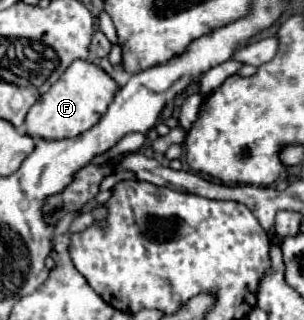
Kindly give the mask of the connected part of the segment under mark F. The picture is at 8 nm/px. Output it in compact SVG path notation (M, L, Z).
M74 61L60 79L30 107L24 127L26 135L40 137L40 139L66 139L76 137L84 131L88 131L92 125L100 121L104 111L108 109L110 101L114 99L118 91L116 81L106 75L100 67L96 67L90 61Z

